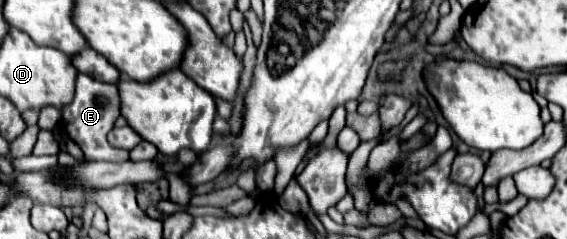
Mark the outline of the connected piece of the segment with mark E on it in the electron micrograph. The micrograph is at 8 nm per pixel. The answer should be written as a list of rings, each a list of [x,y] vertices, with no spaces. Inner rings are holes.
[[[78,74],[76,78],[76,96],[72,100],[72,104],[68,104],[62,110],[62,124],[68,132],[68,136],[80,144],[84,156],[88,160],[110,160],[110,162],[118,162],[118,160],[128,160],[128,152],[126,150],[118,150],[112,148],[106,140],[106,134],[112,130],[116,118],[120,116],[118,110],[118,88],[116,84],[108,84],[108,82],[100,82],[90,78],[88,74]]]

